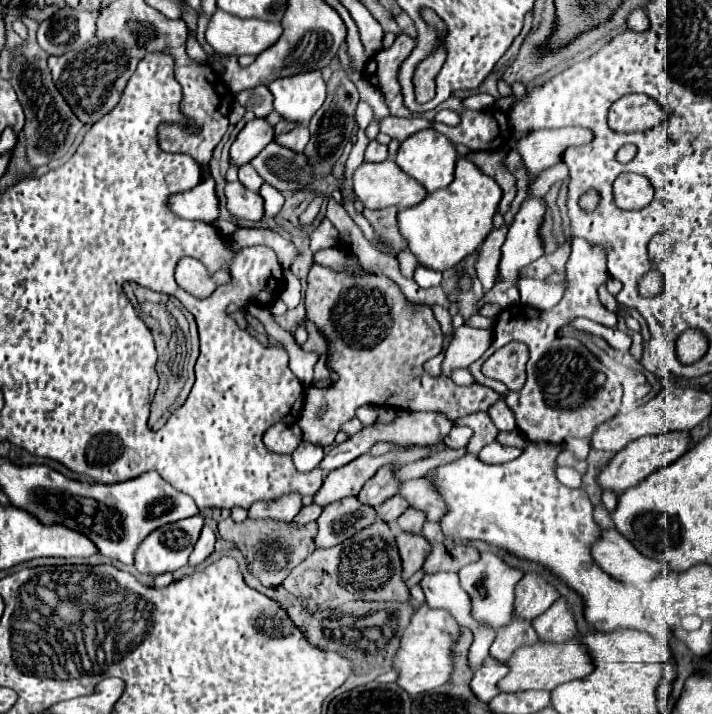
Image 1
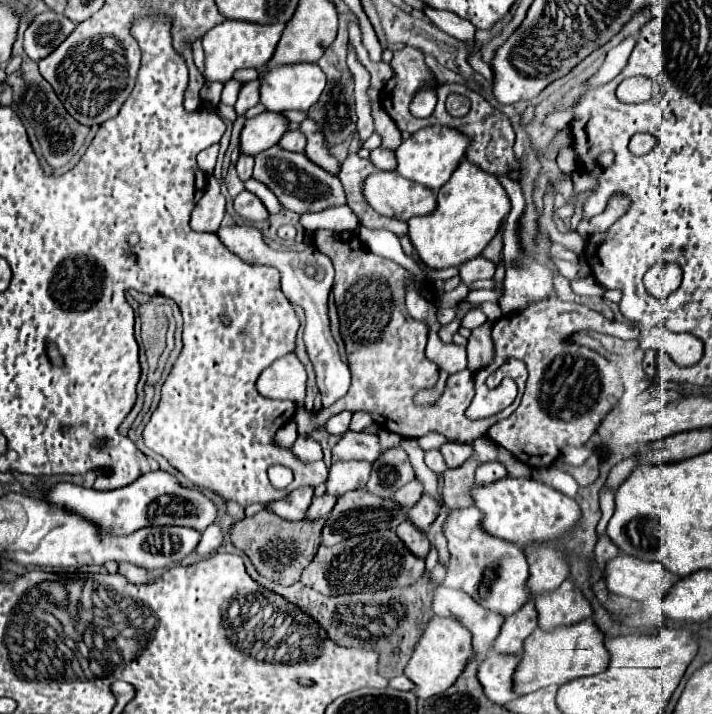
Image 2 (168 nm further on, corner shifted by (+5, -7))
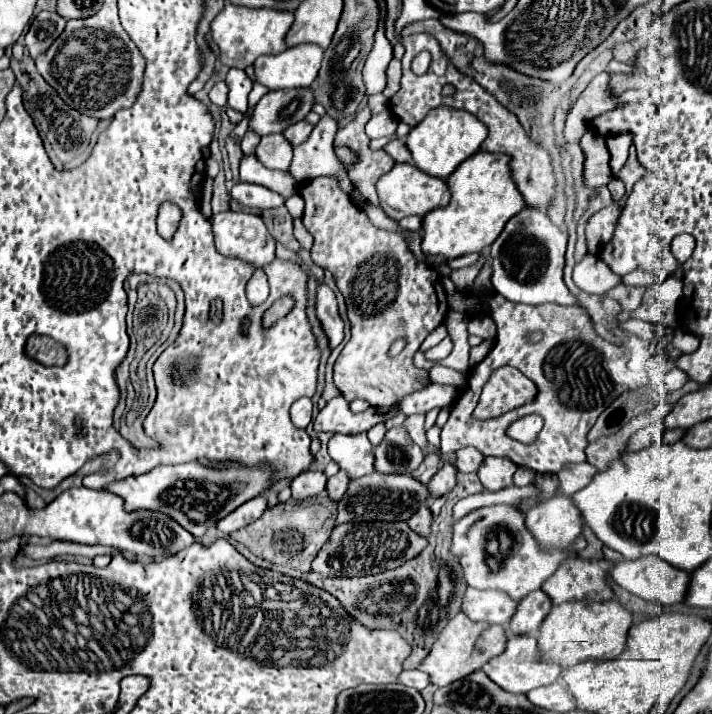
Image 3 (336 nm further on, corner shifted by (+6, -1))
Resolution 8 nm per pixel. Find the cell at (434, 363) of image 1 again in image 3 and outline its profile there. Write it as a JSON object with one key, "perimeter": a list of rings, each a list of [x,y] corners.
{"perimeter":[[[440,364],[434,365],[429,370],[429,376],[433,383],[452,385],[455,388],[460,387],[466,382],[466,378],[462,373]]]}

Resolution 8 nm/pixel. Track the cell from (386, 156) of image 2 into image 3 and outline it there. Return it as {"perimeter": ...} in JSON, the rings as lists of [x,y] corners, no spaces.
{"perimeter":[[[392,139],[390,143],[384,145],[384,151],[396,161],[396,163],[410,163],[410,151],[400,139]]]}

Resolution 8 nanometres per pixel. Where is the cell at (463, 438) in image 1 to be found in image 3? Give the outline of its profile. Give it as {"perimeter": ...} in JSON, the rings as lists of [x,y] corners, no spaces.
{"perimeter":[[[474,447],[458,449],[458,451],[454,451],[450,457],[452,457],[452,461],[454,461],[456,469],[458,469],[458,471],[462,471],[462,473],[478,471],[480,461],[484,459],[484,457],[482,457],[482,453],[480,453],[480,451],[476,451]]]}

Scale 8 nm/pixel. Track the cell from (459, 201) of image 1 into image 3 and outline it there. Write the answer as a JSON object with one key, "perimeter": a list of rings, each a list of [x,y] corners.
{"perimeter":[[[478,151],[462,161],[454,175],[446,179],[452,193],[450,203],[442,209],[430,211],[422,217],[422,251],[426,255],[440,255],[444,259],[462,257],[468,253],[480,253],[492,245],[500,235],[506,221],[524,207],[524,199],[510,179],[508,157],[500,153]]]}

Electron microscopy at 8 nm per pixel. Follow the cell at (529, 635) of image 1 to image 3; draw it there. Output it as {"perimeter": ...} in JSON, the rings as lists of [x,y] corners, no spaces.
{"perimeter":[[[534,591],[526,595],[518,603],[518,609],[510,619],[510,625],[508,625],[510,635],[534,635],[540,623],[544,621],[544,617],[550,613],[550,609],[552,609],[552,603],[550,599],[546,599],[546,593]]]}

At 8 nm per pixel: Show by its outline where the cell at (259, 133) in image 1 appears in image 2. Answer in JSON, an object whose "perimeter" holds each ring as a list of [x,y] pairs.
{"perimeter":[[[263,111],[261,115],[247,119],[241,129],[241,153],[257,155],[277,145],[279,139],[287,133],[287,125],[289,121],[283,113],[271,111]]]}

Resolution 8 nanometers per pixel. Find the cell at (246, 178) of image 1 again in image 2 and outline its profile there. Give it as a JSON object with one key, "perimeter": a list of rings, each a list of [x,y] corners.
{"perimeter":[[[239,155],[237,159],[237,173],[241,181],[247,181],[253,175],[253,157],[251,155]]]}

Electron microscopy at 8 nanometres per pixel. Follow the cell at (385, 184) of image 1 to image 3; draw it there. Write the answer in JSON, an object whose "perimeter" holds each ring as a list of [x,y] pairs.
{"perimeter":[[[396,163],[388,173],[384,173],[376,181],[376,191],[378,191],[380,207],[394,221],[400,221],[402,217],[408,217],[408,215],[422,217],[422,215],[426,215],[432,209],[444,207],[448,203],[448,199],[450,199],[450,191],[448,191],[448,187],[446,187],[446,183],[442,179],[432,177],[432,175],[426,175],[426,173],[418,171],[410,163],[408,165]]]}

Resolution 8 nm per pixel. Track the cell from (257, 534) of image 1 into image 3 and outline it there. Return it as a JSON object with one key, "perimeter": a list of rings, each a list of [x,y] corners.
{"perimeter":[[[324,491],[322,495],[310,497],[304,503],[290,501],[290,503],[280,503],[276,507],[270,507],[262,513],[260,519],[238,529],[230,537],[246,545],[254,555],[270,563],[286,565],[302,573],[308,573],[314,555],[322,549],[322,545],[328,541],[334,529],[334,515],[336,515],[336,501],[328,499]]]}

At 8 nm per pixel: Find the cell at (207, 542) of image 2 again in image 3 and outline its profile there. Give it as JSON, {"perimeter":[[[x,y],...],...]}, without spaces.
{"perimeter":[[[254,497],[246,503],[242,503],[240,507],[236,507],[230,515],[226,515],[222,521],[216,523],[216,529],[222,531],[224,535],[230,535],[232,531],[252,523],[254,519],[258,519],[258,515],[262,515],[262,511],[266,509],[266,499],[264,497]]]}

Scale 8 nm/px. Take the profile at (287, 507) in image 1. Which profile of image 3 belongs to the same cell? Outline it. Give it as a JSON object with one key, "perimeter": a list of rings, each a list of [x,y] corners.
{"perimeter":[[[306,471],[294,479],[292,487],[292,499],[304,501],[308,497],[320,495],[326,489],[326,475],[322,471]]]}

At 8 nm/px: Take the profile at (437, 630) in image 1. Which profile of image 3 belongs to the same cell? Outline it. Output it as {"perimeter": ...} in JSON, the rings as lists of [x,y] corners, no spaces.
{"perimeter":[[[458,613],[448,621],[448,625],[440,631],[438,639],[432,645],[432,651],[426,655],[426,659],[420,663],[420,671],[430,675],[430,683],[436,687],[446,687],[454,683],[456,679],[462,679],[476,669],[480,669],[486,661],[500,655],[506,647],[506,635],[502,625],[490,625],[490,623],[474,623],[464,613]]]}

